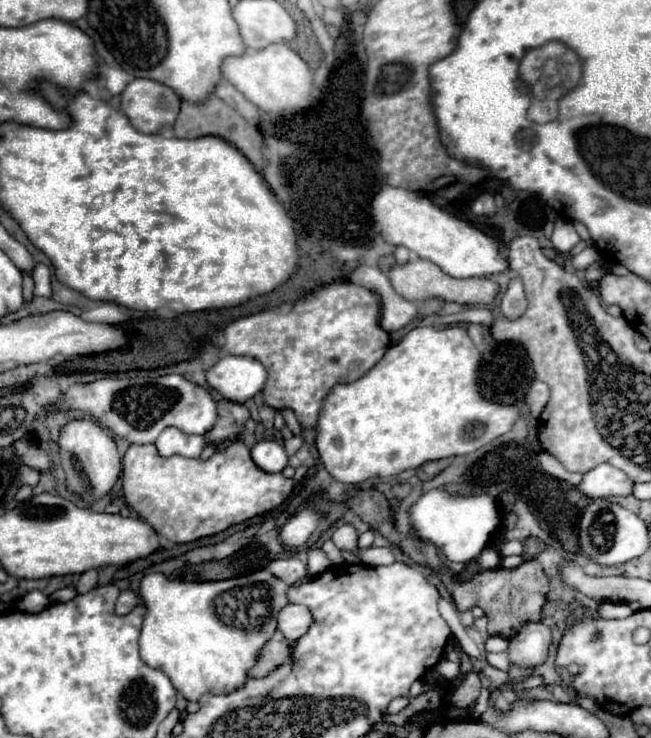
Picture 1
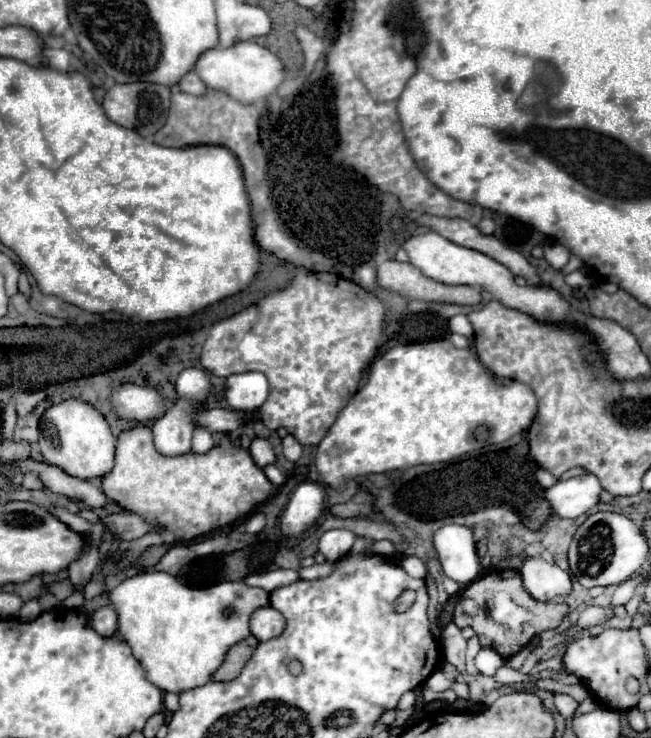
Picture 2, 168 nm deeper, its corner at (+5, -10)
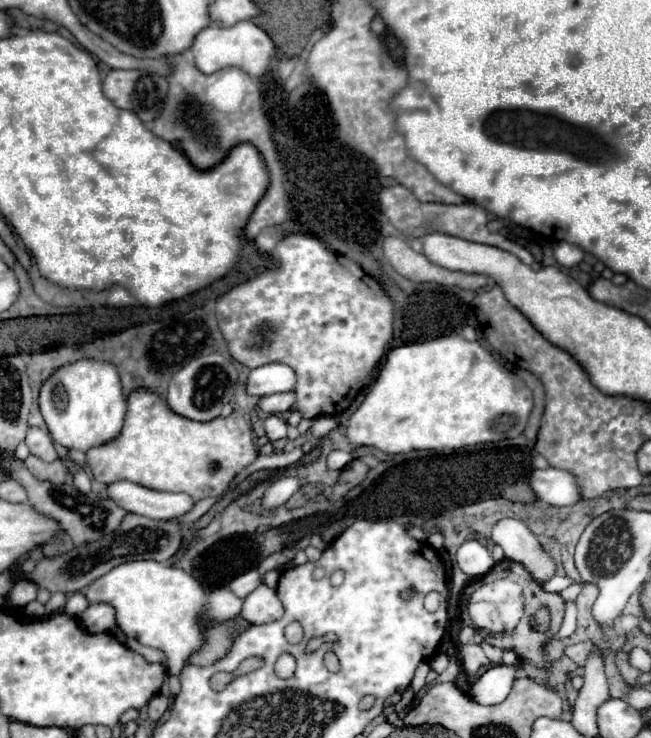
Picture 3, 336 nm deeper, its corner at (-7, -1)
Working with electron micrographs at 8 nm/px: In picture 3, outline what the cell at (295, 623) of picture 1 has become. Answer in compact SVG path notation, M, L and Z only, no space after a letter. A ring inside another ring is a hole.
M264 582L244 598L242 618L250 624L268 624L280 620L284 616L284 606L276 594L276 590L264 586Z

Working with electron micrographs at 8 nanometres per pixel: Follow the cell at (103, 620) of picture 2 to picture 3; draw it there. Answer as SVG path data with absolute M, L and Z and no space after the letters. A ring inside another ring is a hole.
M104 602L90 604L88 610L80 614L80 622L84 624L84 628L96 630L96 632L114 632L118 626L114 606L104 604Z

